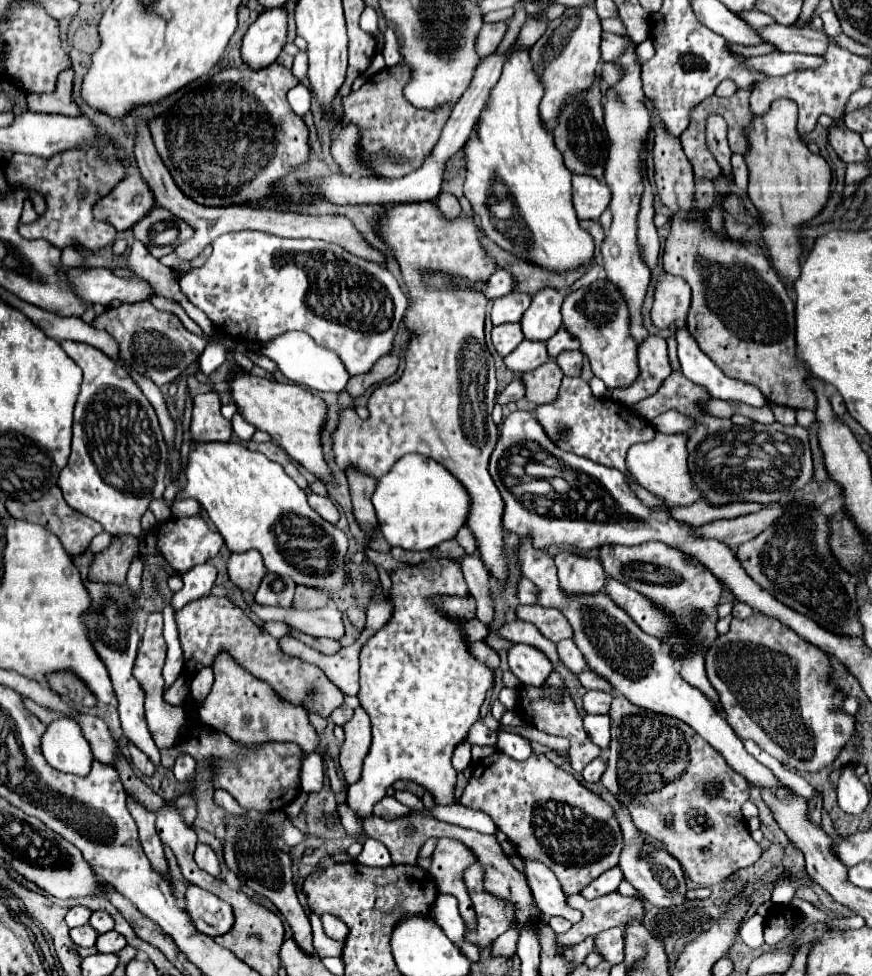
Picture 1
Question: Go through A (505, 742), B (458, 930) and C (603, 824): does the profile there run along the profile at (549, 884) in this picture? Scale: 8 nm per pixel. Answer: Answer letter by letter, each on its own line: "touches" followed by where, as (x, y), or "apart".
A: apart
B: apart
C: touches (550, 870)

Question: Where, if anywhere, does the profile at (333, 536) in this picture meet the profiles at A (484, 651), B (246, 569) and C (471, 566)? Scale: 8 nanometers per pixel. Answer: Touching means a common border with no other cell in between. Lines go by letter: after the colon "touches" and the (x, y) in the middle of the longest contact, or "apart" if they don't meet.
A: apart
B: touches (258, 552)
C: apart

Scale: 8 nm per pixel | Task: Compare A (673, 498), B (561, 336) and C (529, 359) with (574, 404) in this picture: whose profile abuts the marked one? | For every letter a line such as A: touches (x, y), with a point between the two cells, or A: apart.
A: touches (631, 446)
B: apart
C: apart

